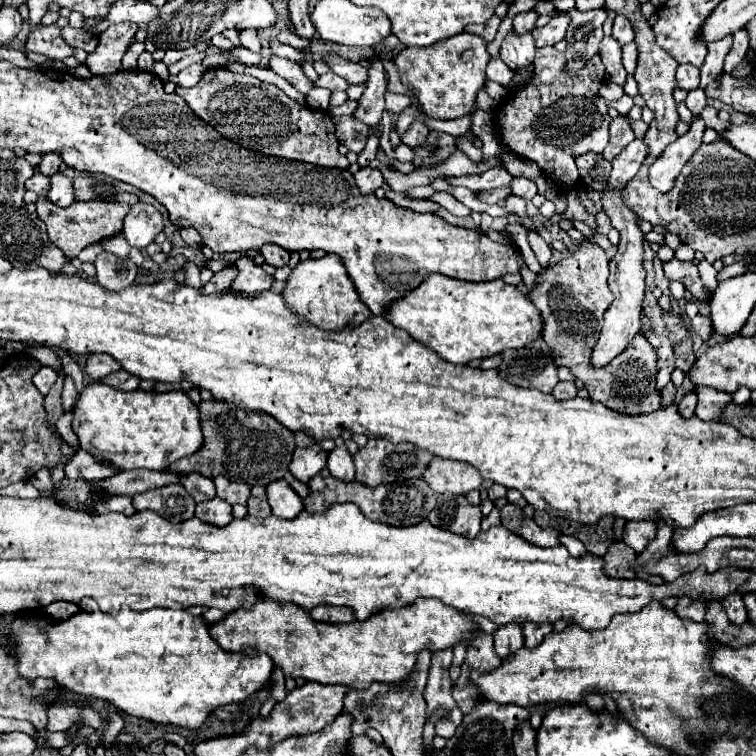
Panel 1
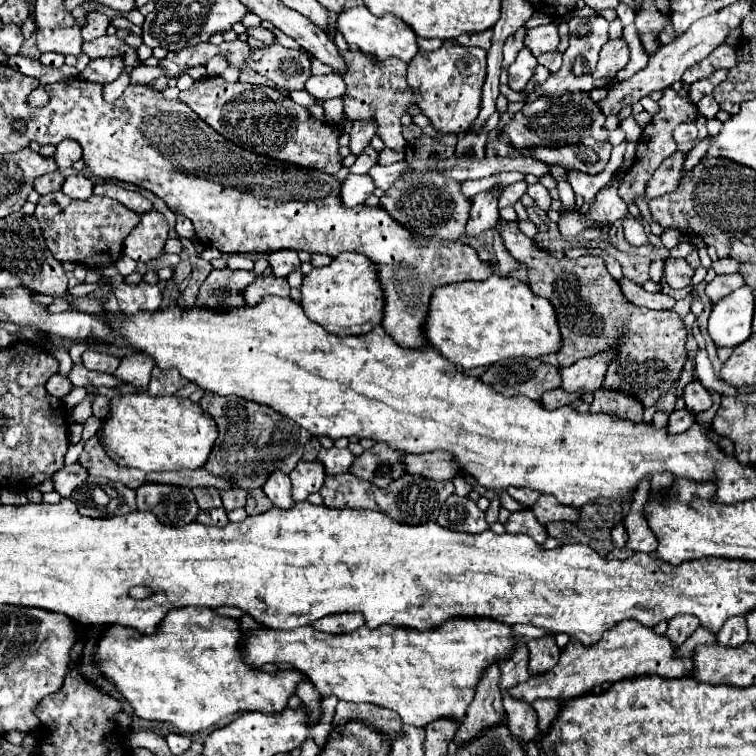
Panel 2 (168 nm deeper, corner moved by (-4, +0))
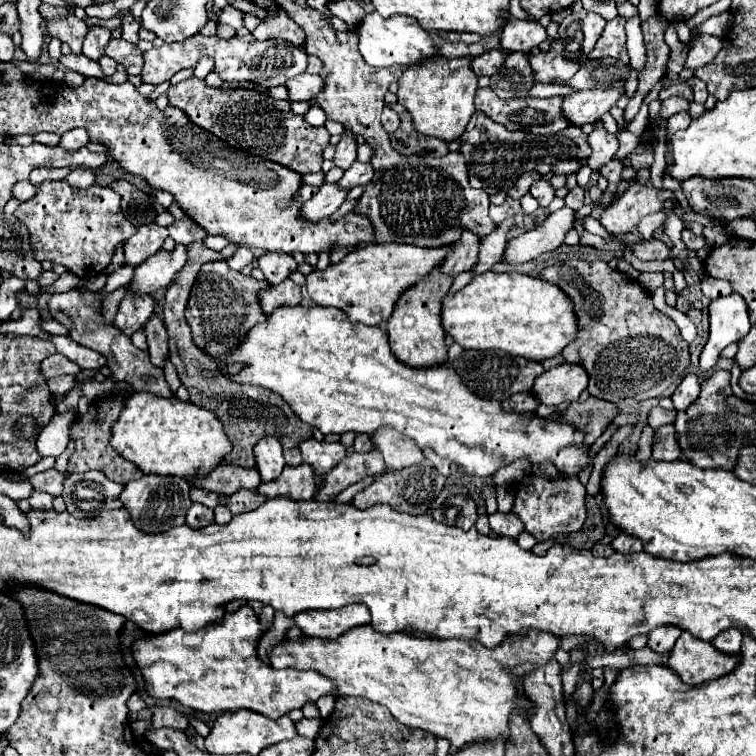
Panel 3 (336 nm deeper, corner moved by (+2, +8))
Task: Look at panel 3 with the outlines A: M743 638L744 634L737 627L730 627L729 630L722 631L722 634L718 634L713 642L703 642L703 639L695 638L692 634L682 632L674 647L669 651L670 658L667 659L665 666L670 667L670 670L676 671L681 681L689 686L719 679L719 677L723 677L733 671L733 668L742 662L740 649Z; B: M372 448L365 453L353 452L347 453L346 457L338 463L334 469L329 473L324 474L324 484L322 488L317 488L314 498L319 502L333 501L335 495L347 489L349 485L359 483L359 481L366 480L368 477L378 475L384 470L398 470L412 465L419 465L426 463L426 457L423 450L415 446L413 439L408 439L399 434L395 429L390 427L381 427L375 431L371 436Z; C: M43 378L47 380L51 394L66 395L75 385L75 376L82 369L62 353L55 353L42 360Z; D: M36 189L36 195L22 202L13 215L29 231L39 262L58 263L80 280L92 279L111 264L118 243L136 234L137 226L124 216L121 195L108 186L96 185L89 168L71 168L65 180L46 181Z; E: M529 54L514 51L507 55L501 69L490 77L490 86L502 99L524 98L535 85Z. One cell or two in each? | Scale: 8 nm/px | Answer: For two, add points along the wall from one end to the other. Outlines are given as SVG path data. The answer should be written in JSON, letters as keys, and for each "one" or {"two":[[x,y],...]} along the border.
{"A":{"two":[[713,642],[713,645],[723,653],[739,653]]},"B":{"two":[[372,445],[381,453],[383,463],[387,468]]},"C":{"two":[[74,376],[72,374],[59,374],[46,379]]},"D":{"two":[[65,179],[75,188],[87,188],[94,184]]},"E":"one"}

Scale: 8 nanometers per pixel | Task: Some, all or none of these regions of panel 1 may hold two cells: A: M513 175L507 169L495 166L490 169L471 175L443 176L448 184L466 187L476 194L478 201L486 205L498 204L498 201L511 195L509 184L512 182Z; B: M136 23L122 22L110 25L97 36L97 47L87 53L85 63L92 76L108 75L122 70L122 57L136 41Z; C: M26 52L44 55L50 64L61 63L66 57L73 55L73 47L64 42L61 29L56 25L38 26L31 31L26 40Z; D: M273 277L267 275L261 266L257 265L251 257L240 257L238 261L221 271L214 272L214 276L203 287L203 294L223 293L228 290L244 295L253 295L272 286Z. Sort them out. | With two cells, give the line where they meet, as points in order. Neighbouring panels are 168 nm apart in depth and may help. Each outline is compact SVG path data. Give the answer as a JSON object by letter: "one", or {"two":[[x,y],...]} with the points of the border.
{"A":{"two":[[508,186],[504,185],[479,190],[475,193]]},"B":"one","C":"one","D":{"two":[[234,263],[236,274],[230,283],[231,289]]}}

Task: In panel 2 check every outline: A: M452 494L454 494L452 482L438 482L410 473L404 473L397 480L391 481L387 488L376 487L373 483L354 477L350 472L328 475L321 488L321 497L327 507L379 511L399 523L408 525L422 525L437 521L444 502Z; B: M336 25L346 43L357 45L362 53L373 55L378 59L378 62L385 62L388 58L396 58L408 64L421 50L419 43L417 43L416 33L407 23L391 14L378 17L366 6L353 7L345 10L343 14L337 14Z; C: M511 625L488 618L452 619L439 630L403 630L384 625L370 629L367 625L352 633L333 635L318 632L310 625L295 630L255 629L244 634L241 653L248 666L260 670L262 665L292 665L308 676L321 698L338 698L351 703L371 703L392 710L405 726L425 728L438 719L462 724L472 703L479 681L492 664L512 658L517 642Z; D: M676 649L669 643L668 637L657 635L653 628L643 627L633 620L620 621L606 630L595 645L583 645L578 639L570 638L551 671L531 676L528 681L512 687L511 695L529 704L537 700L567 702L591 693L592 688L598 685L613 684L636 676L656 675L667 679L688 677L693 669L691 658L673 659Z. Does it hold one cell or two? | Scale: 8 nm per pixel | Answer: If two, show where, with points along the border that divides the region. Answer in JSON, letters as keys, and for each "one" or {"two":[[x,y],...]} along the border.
{"A":"one","B":"one","C":"one","D":"one"}

